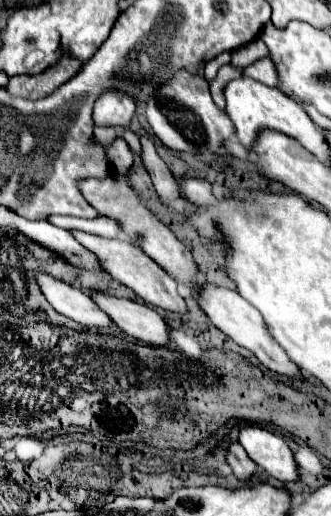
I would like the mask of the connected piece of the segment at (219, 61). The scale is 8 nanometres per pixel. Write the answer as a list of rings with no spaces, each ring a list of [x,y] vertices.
[[[228,51],[222,53],[222,55],[218,55],[218,57],[214,57],[212,61],[206,63],[204,68],[204,78],[208,83],[214,80],[218,73],[218,69],[220,69],[224,63],[230,63],[230,53],[228,53]]]

